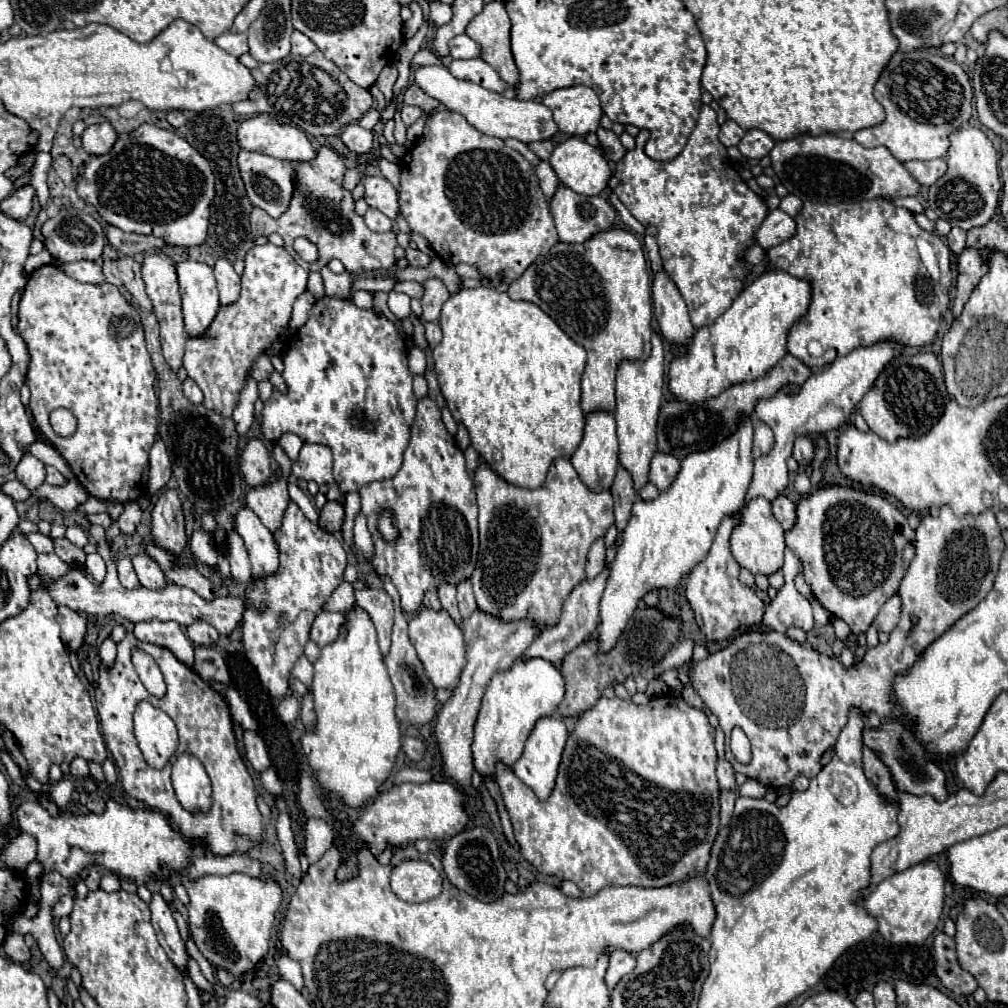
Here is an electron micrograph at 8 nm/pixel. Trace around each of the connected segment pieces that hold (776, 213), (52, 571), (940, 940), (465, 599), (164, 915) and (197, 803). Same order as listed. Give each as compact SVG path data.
M779 208L771 210L769 216L763 220L761 228L757 230L755 242L759 246L763 246L765 250L769 250L769 248L789 240L795 234L795 228L797 228L797 224L795 224L795 220L789 214L785 214Z
M55 552L39 554L37 566L39 566L39 574L43 574L45 580L53 580L53 578L59 578L69 572L69 566Z
M939 932L933 942L935 950L935 974L943 982L943 986L955 994L973 994L977 990L977 980L973 974L963 970L957 960L955 940L947 934Z
M461 580L457 584L457 600L459 600L459 610L461 610L461 618L471 616L471 612L475 612L477 604L473 598L473 590L471 590L471 580Z
M153 894L149 902L149 910L151 910L151 924L157 932L159 944L165 948L167 956L171 956L177 968L183 970L187 966L187 950L185 950L185 944L181 942L177 922L173 918L169 904L163 900L161 894Z
M181 754L173 764L173 786L183 808L207 812L211 806L211 782L205 768L191 754Z

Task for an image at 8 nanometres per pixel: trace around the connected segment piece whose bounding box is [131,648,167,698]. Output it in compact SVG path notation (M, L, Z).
M133 648L131 656L133 656L133 666L135 666L135 670L137 670L137 674L139 674L143 686L145 686L153 696L163 698L167 690L165 690L163 674L161 674L157 662L155 662L147 652L143 652L143 650L139 650L139 648Z

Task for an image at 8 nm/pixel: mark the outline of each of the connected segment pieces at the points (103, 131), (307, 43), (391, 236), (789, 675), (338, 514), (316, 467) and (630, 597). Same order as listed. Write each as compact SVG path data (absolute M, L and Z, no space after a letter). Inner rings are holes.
M109 122L103 124L93 124L87 126L87 130L83 132L83 148L89 154L107 154L111 150L111 146L117 140L117 132L113 130L113 126Z
M293 30L291 34L291 54L297 54L297 56L309 56L311 52L315 52L317 46L299 30Z
M321 146L317 150L317 156L309 162L299 162L295 168L295 190L291 204L287 212L283 212L279 218L271 218L265 210L253 206L249 212L249 222L251 222L251 234L253 238L259 236L269 236L271 232L277 232L285 240L285 250L305 268L319 272L323 266L329 264L329 260L339 258L345 266L347 272L351 274L365 274L365 272L375 272L375 270L391 270L395 266L395 256L393 250L397 246L397 236L395 232L371 232L363 218L355 214L355 200L349 190L343 188L343 174L347 166L341 160L341 156L331 150L329 146ZM297 236L307 236L311 242L317 244L319 248L319 260L309 264L303 262L297 252L293 250L293 240Z
M943 506L937 518L925 514L915 534L917 534L915 556L899 586L899 596L903 600L901 620L897 628L889 634L887 644L869 648L865 656L859 662L855 662L851 668L845 668L839 658L819 654L811 646L799 644L775 630L743 632L737 638L733 638L729 646L709 654L707 658L695 662L693 666L691 662L685 662L677 668L677 676L681 684L693 686L695 692L701 696L703 704L717 716L719 728L725 732L725 738L729 738L733 726L741 726L749 736L751 750L753 750L751 764L739 764L733 758L729 746L725 750L725 758L731 762L735 772L741 772L747 778L753 778L767 788L791 786L791 782L799 774L805 774L807 778L815 778L823 768L821 754L835 744L839 732L847 724L847 716L851 708L859 708L865 720L869 712L875 712L881 720L897 714L893 712L897 710L897 704L891 696L895 676L907 674L917 662L917 658L923 654L923 650L931 642L935 642L943 632L947 632L961 616L973 610L993 588L993 580L995 580L1005 544L1001 538L1001 528L997 526L995 514L991 510L979 516L959 518L953 514L949 506Z
M327 502L319 512L319 526L327 532L339 532L343 524L343 504L341 502Z
M303 444L299 458L293 462L293 476L315 480L317 484L333 482L333 454L323 444Z
M743 414L731 436L727 436L725 440L721 440L717 446L709 450L691 452L691 456L685 456L681 460L681 470L675 482L669 486L669 490L661 492L651 502L639 498L633 504L633 514L623 530L623 544L619 546L617 558L611 564L611 574L607 578L607 586L599 606L601 620L597 624L595 636L599 636L599 646L603 648L603 652L615 646L615 640L619 640L619 632L623 632L627 620L637 608L637 602L653 588L675 588L681 576L687 574L697 562L701 562L703 556L707 556L721 520L739 512L739 508L745 502L745 492L753 476L751 448L753 448L753 420L751 416Z

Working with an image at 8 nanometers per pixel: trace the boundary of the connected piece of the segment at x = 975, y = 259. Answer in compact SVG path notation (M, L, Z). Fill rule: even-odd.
M965 248L957 258L957 284L955 284L955 300L951 306L953 316L957 318L963 310L967 298L971 296L973 288L979 284L979 280L989 272L991 254L987 258L979 256L977 248Z

